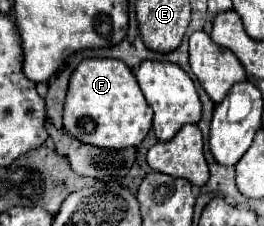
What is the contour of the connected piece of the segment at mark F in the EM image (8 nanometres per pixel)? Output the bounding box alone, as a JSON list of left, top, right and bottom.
[64,59,152,149]

